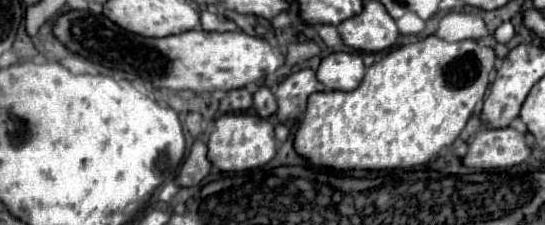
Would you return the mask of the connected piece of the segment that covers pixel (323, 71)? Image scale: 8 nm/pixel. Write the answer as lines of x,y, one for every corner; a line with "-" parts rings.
334,52
320,62
316,78
326,86
326,90
352,92
364,78
364,72
366,66
360,54

